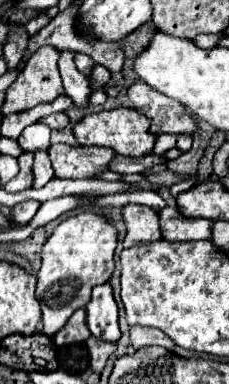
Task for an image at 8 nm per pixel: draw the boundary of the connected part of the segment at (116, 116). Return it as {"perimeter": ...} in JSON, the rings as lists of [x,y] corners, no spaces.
{"perimeter":[[[116,108],[110,112],[98,112],[82,118],[78,124],[74,124],[72,132],[78,144],[86,142],[90,146],[104,146],[114,150],[120,156],[144,156],[144,154],[150,154],[156,140],[156,136],[148,132],[148,126],[150,126],[150,120],[146,120],[146,116],[142,116],[138,110]]]}

